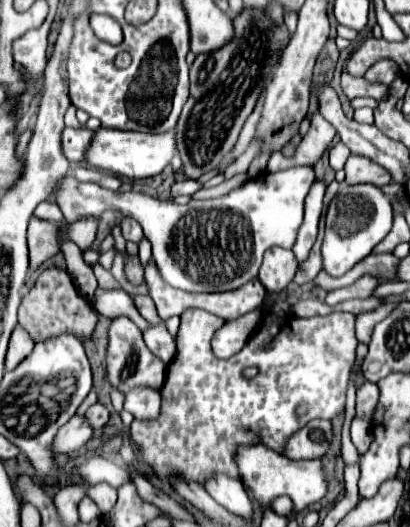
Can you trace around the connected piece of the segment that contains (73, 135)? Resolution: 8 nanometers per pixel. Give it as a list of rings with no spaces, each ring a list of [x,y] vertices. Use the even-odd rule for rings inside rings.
[[[64,129],[64,137],[62,137],[62,145],[64,145],[64,155],[68,157],[70,163],[82,163],[84,161],[84,153],[88,151],[90,143],[92,143],[94,131],[90,129]]]

